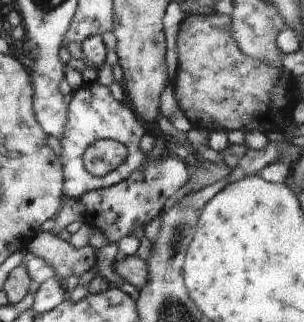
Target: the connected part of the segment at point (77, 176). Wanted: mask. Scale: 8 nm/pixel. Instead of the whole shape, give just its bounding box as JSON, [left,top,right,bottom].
[61,82,148,198]

